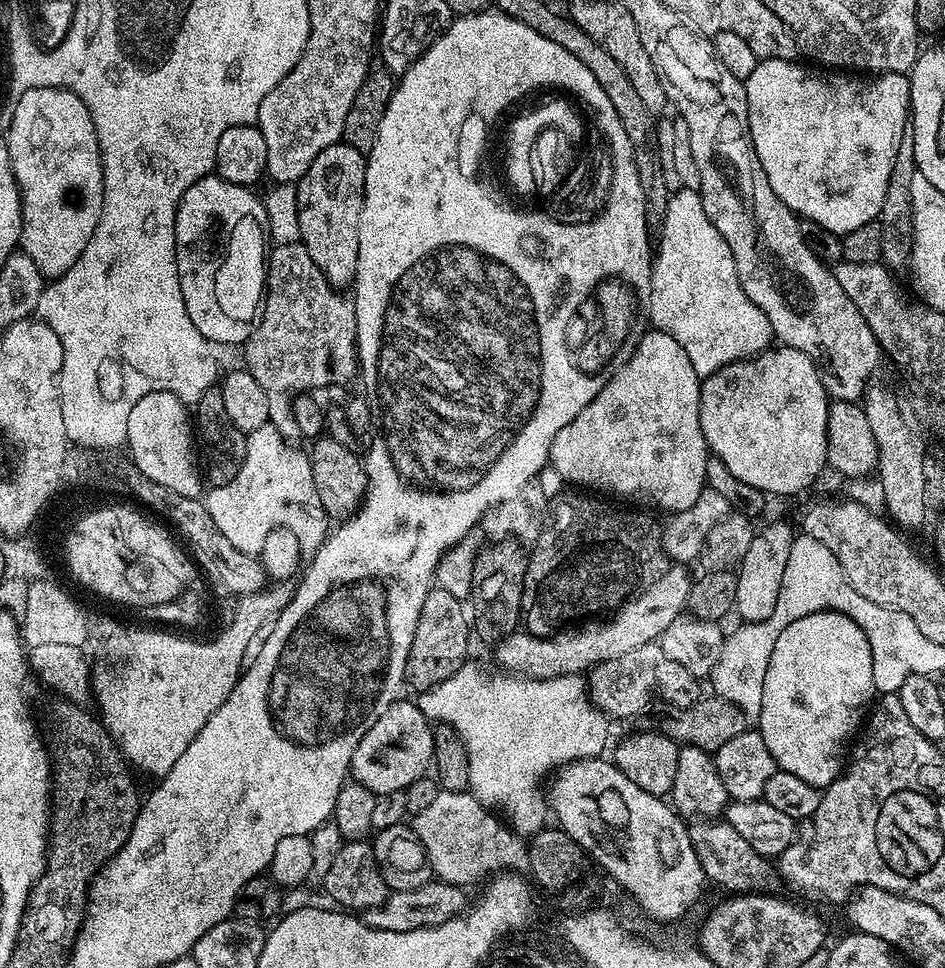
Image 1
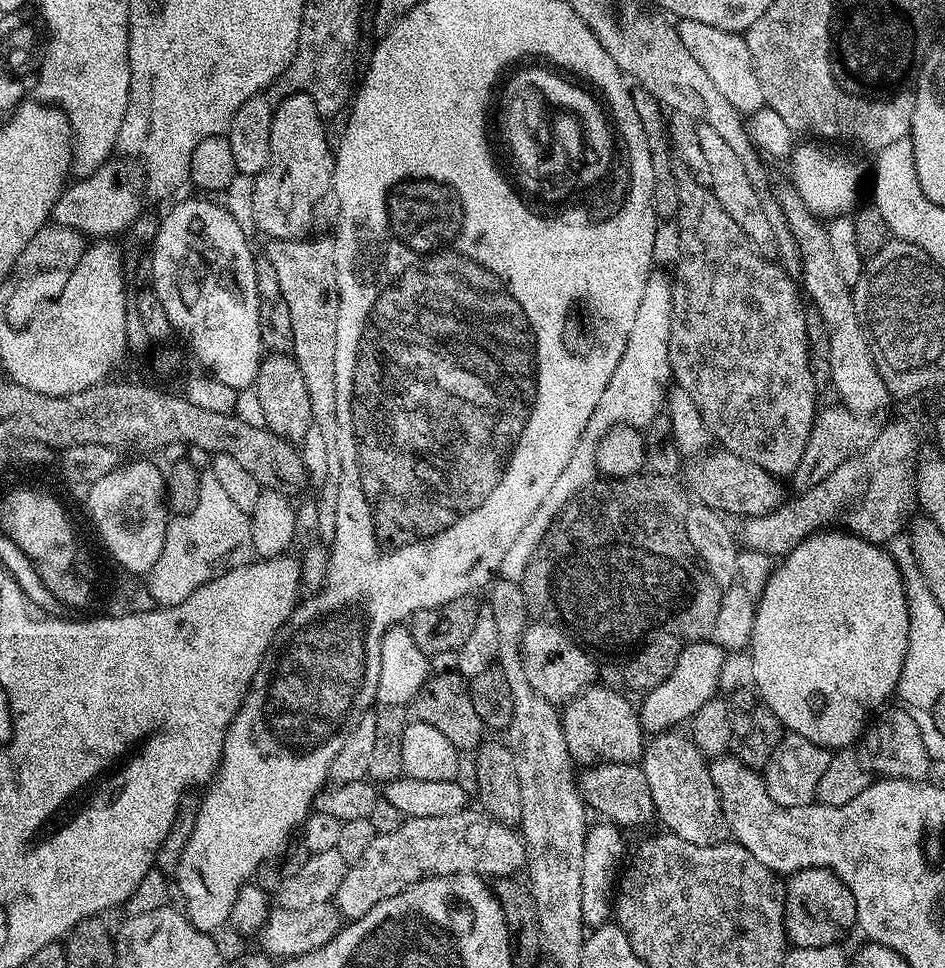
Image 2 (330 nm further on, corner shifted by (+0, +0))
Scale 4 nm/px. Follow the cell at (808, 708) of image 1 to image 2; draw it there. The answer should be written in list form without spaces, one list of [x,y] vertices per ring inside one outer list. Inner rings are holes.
[[[821,530],[808,536],[773,567],[762,594],[756,600],[750,653],[752,652],[752,680],[756,683],[754,688],[763,707],[774,710],[774,714],[784,723],[788,732],[802,734],[802,738],[810,738],[810,742],[814,742],[820,748],[839,750],[852,748],[855,740],[857,743],[863,737],[866,721],[885,703],[883,700],[888,695],[891,697],[895,693],[896,683],[902,674],[902,666],[906,662],[906,650],[910,638],[910,614],[900,571],[888,551],[879,544],[871,544],[860,536],[852,535],[847,530],[832,531],[836,530]]]

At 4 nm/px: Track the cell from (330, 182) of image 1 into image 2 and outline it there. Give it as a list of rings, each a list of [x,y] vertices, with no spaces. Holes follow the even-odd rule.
[[[295,92],[290,94],[285,100],[282,100],[279,106],[274,110],[274,122],[270,126],[270,150],[268,151],[268,165],[257,174],[254,179],[254,222],[261,233],[265,232],[265,237],[273,240],[306,240],[319,237],[321,234],[333,227],[338,215],[338,205],[336,202],[336,191],[334,190],[334,170],[336,169],[336,158],[333,145],[328,145],[328,132],[324,129],[326,124],[325,117],[321,116],[318,106],[314,106],[314,98],[310,98],[304,92]]]

